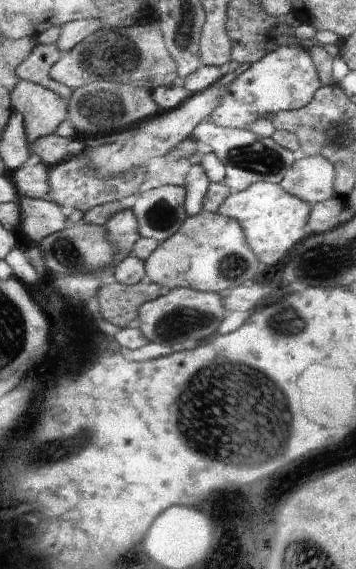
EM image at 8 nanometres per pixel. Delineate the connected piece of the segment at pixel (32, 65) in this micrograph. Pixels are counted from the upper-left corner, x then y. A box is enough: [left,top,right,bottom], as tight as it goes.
[16,43,73,101]

